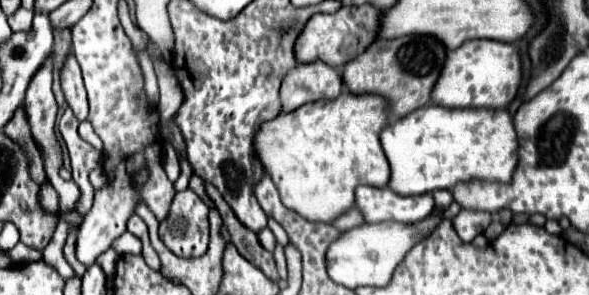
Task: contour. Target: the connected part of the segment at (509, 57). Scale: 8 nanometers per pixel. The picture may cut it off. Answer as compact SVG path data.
M470 40L446 52L446 66L442 66L442 78L438 78L430 102L446 108L506 108L518 94L520 76L520 54L516 46L496 40Z

